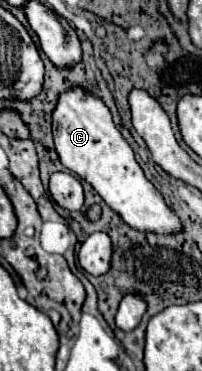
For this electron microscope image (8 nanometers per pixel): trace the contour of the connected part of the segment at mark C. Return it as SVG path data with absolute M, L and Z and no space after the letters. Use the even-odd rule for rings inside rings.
M82 87L62 93L58 107L54 109L52 133L62 165L88 181L128 227L156 235L174 235L184 231L180 217L164 203L164 197L146 179L142 167L134 159L132 147L116 129L108 107L98 97L86 93Z

